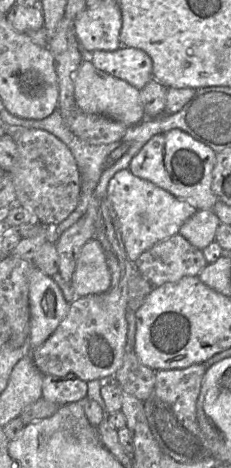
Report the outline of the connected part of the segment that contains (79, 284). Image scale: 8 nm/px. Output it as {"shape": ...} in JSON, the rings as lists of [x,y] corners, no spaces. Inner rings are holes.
{"shape":[[[97,238],[81,248],[70,285],[77,297],[104,293],[111,287],[107,256]]]}

